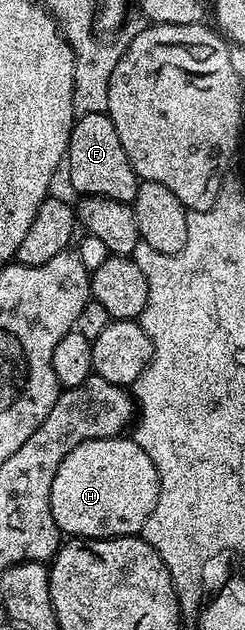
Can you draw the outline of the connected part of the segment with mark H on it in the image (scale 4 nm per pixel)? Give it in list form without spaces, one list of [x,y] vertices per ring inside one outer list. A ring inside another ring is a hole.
[[[126,435],[92,439],[80,443],[80,447],[72,447],[72,451],[64,455],[56,471],[56,479],[52,479],[52,519],[59,534],[69,535],[71,538],[132,537],[141,534],[144,523],[148,523],[148,515],[152,515],[152,510],[156,508],[159,495],[160,479],[156,463],[148,459],[144,447],[140,447],[137,441]]]

